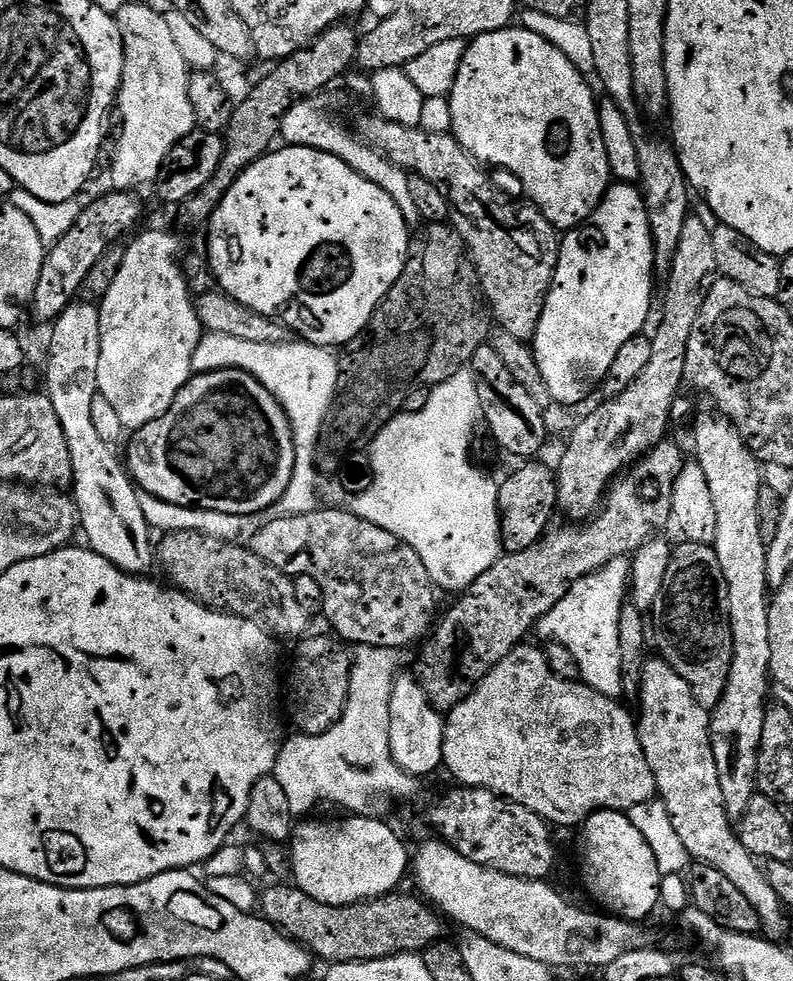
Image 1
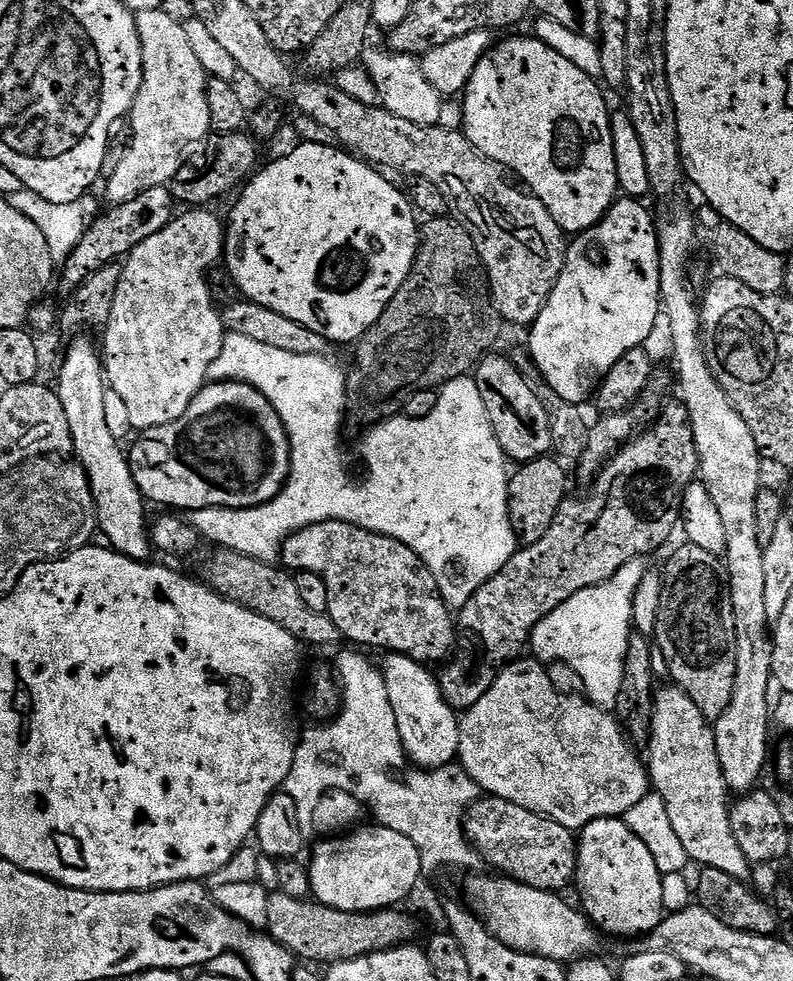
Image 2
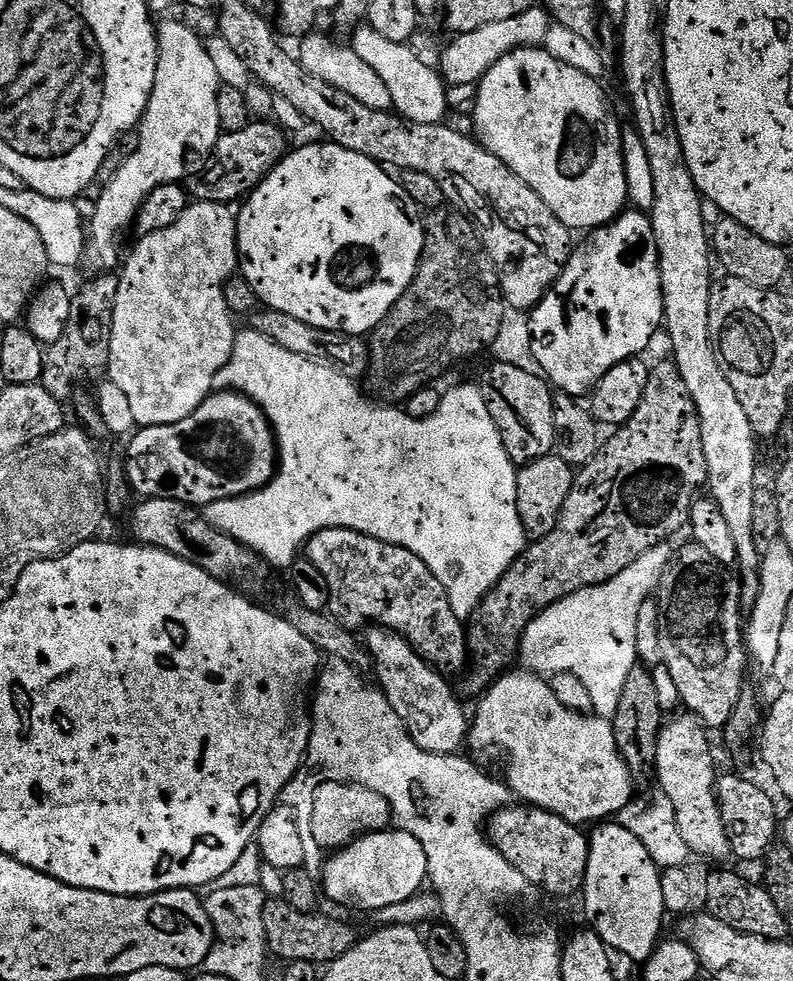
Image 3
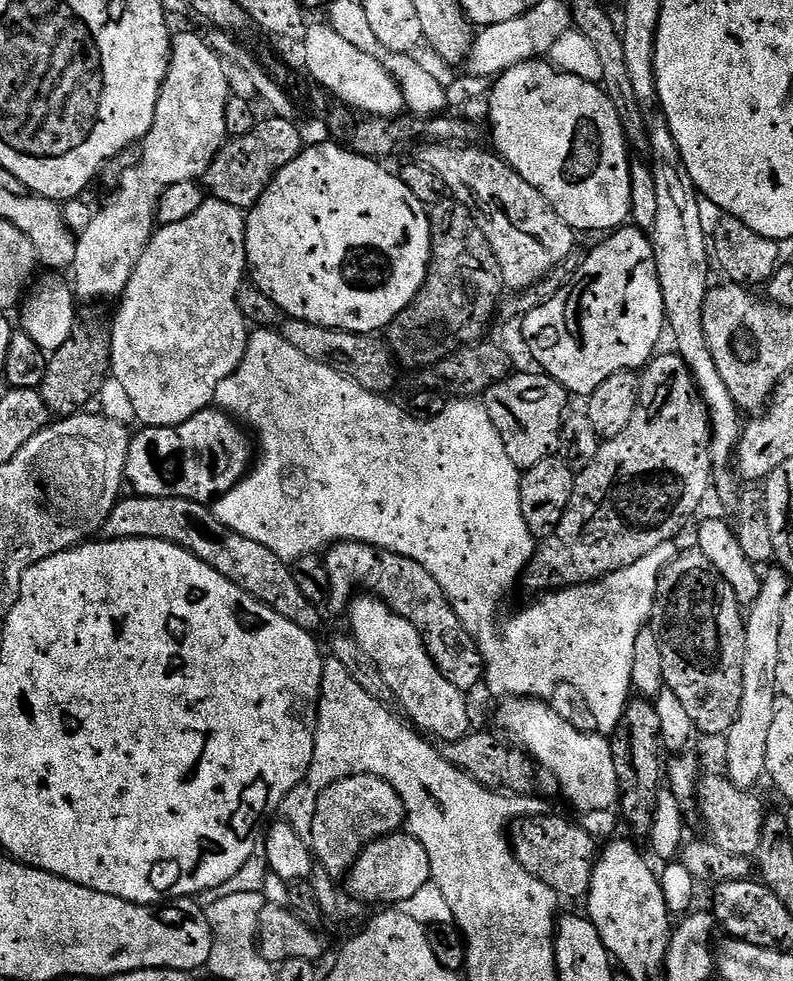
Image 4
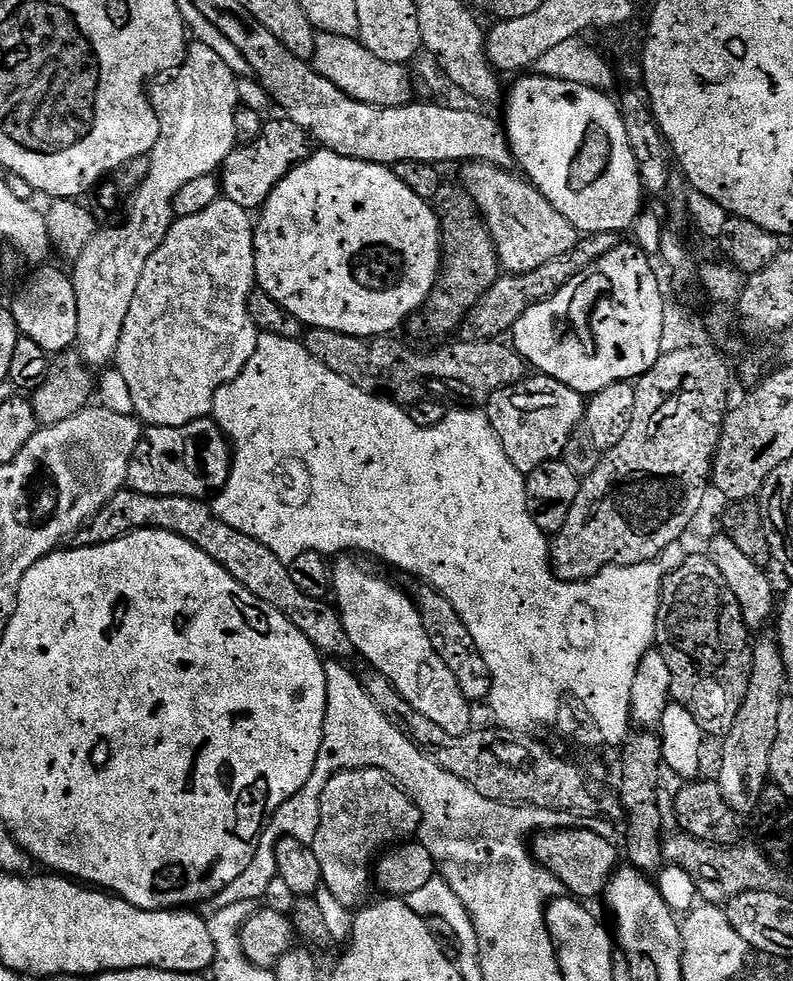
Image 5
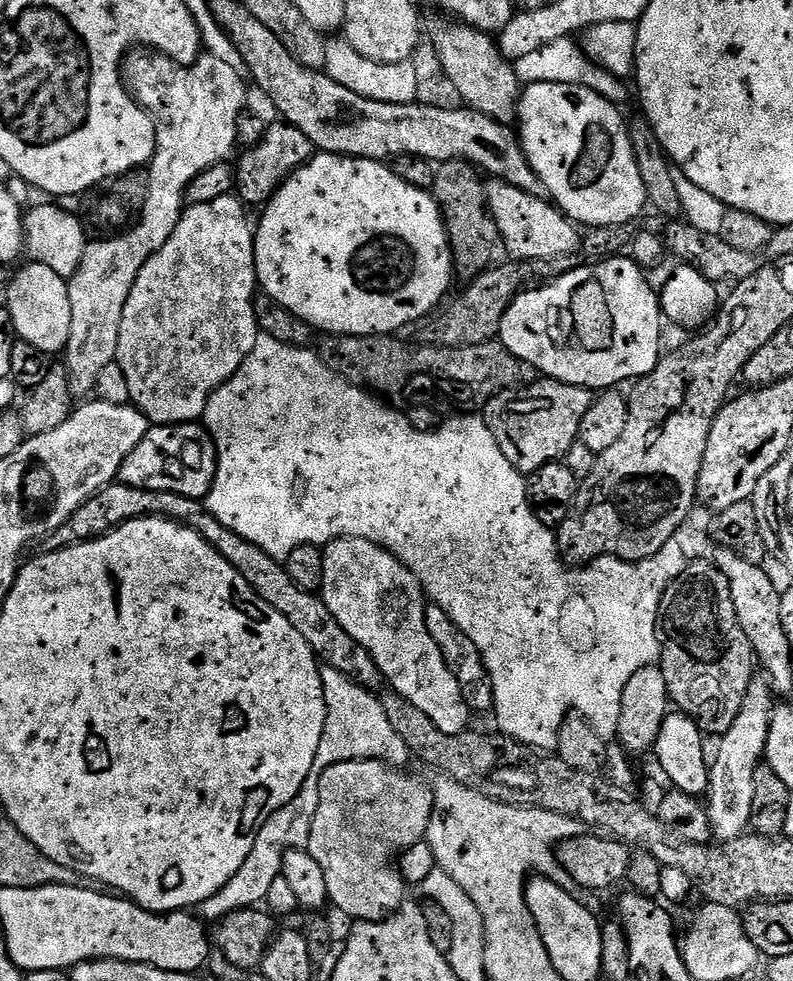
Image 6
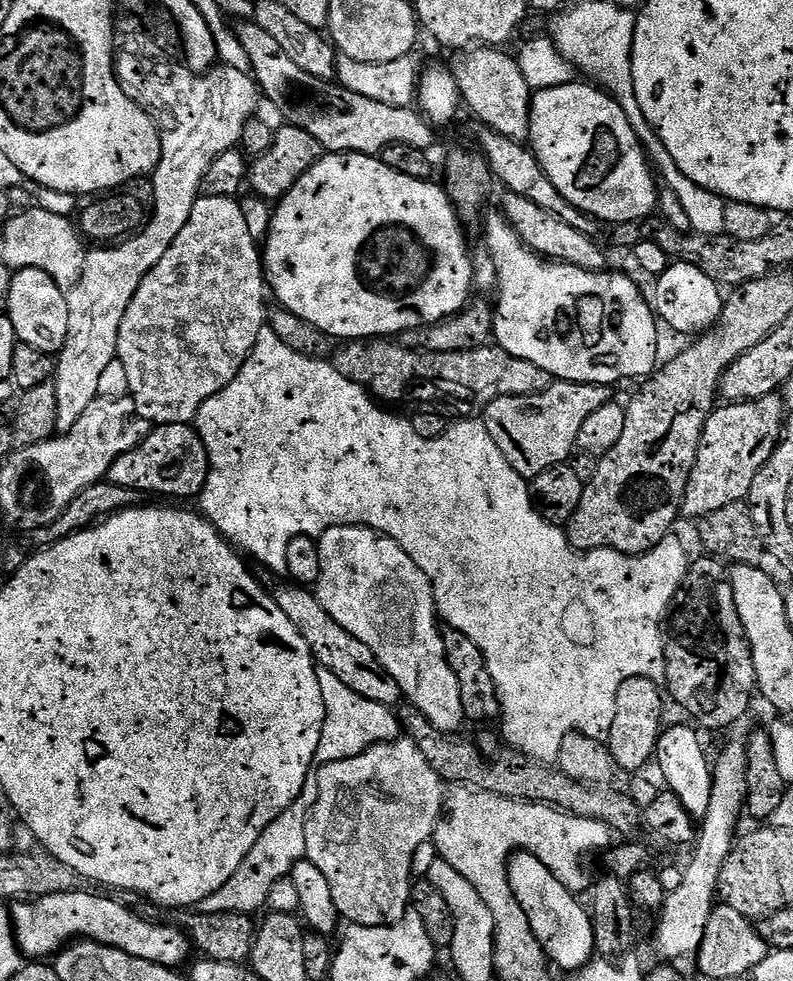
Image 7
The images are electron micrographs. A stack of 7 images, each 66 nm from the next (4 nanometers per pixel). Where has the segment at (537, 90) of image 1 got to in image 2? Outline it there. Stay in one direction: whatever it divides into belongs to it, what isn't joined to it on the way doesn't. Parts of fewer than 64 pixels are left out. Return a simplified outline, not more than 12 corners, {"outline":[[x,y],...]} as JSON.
{"outline":[[531,35],[462,96],[468,141],[565,234],[620,184],[608,100]]}

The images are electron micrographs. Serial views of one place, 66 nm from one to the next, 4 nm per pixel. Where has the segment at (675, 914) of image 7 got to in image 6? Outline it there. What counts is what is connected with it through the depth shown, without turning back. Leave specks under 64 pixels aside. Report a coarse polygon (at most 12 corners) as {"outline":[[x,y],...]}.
{"outline":[[753,675],[738,718],[711,757],[711,835],[749,831],[774,693]]}

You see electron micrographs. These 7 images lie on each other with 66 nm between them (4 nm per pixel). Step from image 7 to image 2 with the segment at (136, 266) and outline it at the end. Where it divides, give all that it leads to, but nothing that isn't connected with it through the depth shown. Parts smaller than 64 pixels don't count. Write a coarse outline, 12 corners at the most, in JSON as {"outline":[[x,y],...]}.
{"outline":[[163,7],[135,13],[136,140],[108,204],[168,186],[213,131],[210,77]]}

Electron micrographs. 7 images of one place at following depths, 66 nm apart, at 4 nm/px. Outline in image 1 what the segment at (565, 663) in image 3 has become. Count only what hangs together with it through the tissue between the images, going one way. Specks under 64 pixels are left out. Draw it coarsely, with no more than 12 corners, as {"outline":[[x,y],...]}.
{"outline":[[629,561],[589,576],[542,621],[583,683],[624,696],[618,628]]}

